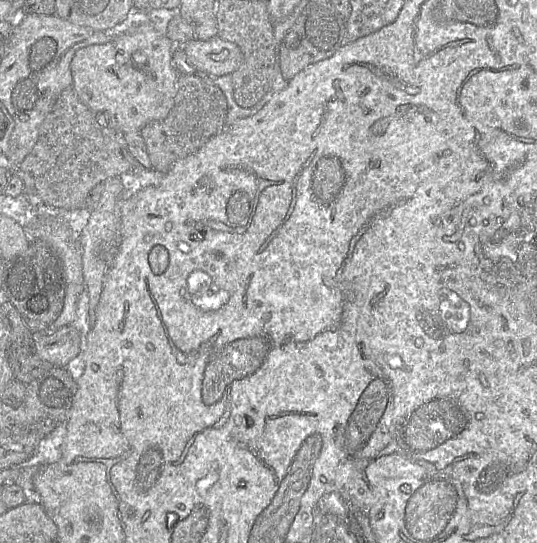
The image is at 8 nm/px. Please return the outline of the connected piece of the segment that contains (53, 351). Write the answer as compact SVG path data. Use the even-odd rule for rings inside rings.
M74 324L53 333L34 333L34 354L54 366L66 367L82 350L83 336Z

